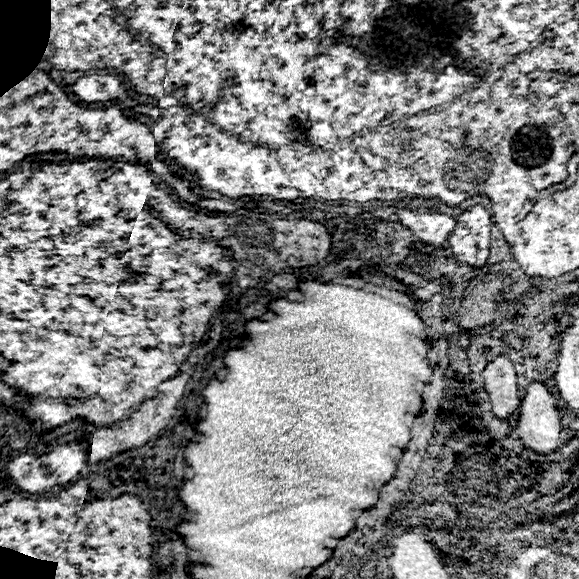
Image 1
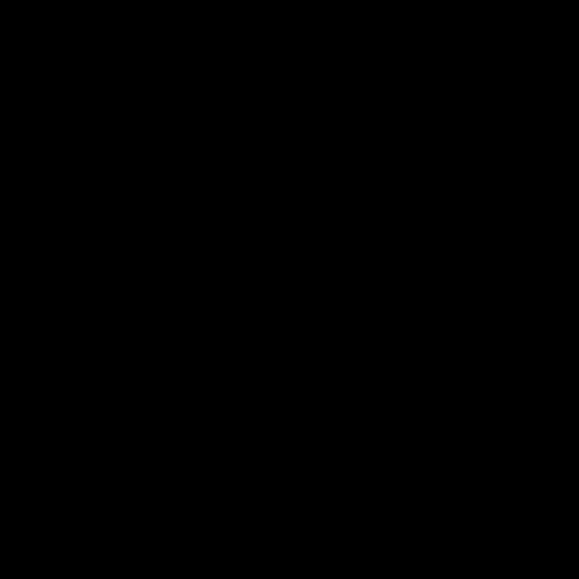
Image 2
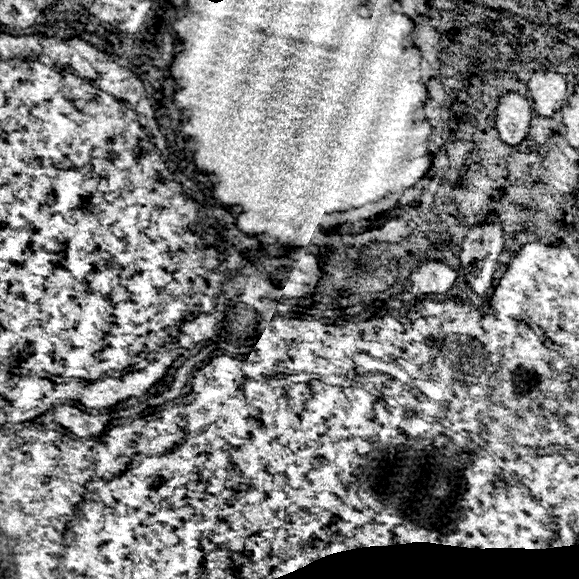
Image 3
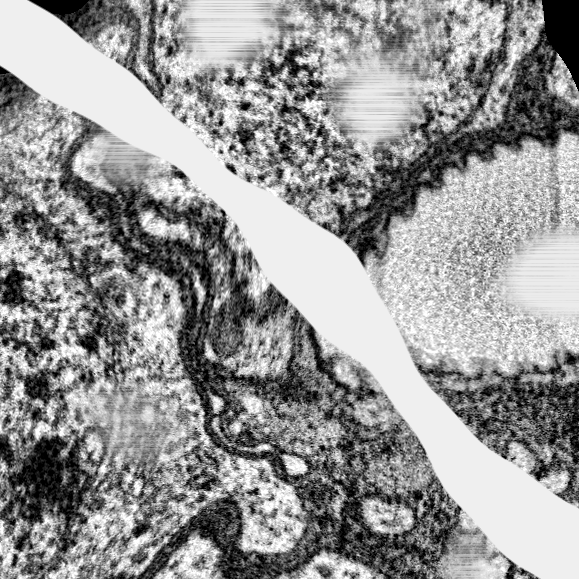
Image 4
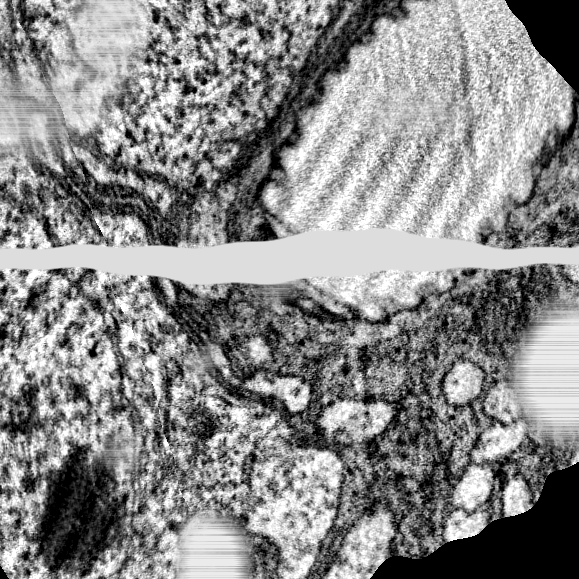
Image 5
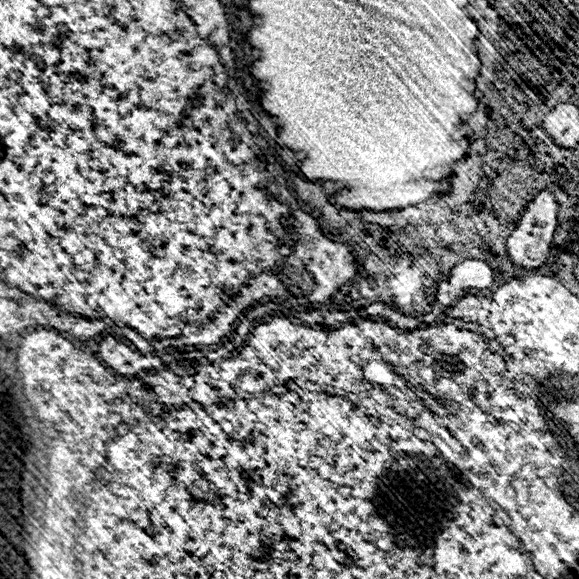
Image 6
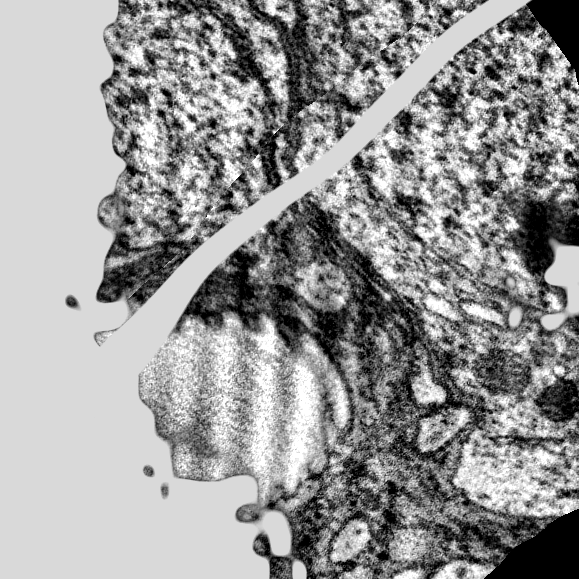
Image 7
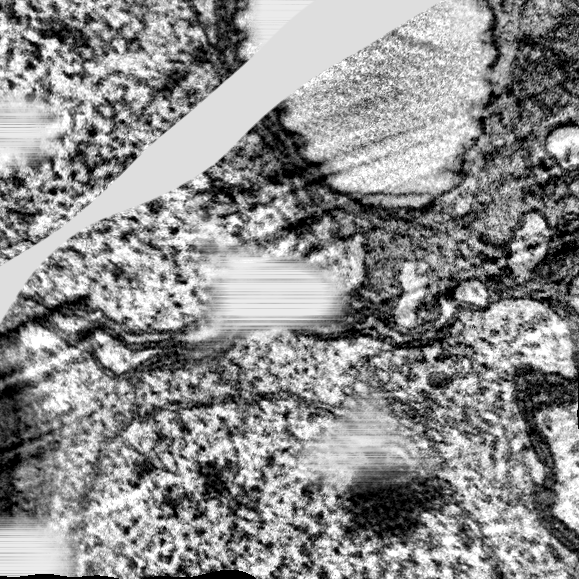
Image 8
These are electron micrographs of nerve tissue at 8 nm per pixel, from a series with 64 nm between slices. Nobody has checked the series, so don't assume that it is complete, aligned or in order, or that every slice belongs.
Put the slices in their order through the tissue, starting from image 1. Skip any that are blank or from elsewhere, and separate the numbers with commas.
1, 7, 3, 5, 6, 8, 4

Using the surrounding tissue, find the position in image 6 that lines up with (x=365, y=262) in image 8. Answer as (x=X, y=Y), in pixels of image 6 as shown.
(x=359, y=253)

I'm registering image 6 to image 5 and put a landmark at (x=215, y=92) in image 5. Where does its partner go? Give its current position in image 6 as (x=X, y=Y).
(x=200, y=187)

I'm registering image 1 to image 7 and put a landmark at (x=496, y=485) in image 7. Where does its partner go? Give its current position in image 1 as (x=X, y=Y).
(x=558, y=251)

